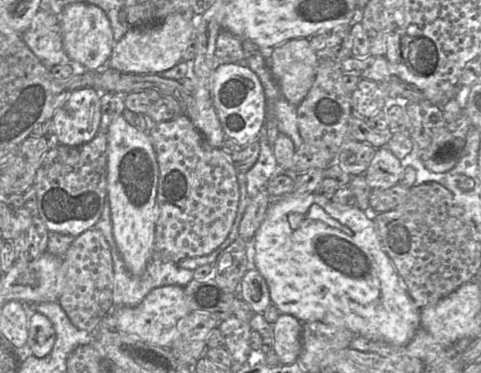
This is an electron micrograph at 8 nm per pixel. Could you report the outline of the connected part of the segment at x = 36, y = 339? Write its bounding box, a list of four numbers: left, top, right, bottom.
[27,311,56,357]

